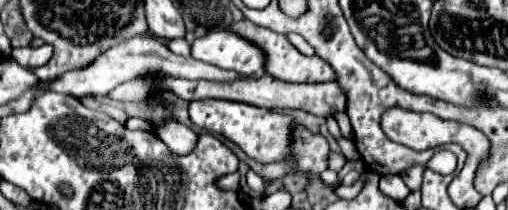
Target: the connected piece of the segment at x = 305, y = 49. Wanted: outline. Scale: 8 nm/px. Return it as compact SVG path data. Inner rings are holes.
M288 33L288 41L290 41L300 53L304 53L304 55L314 55L314 49L304 41L304 37L300 37L300 35L296 35L296 33Z

